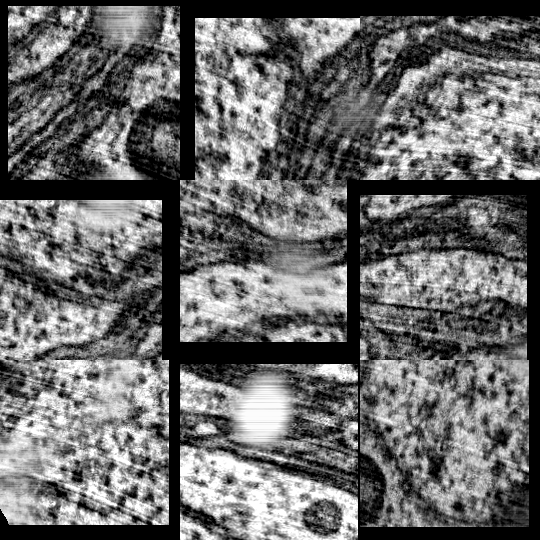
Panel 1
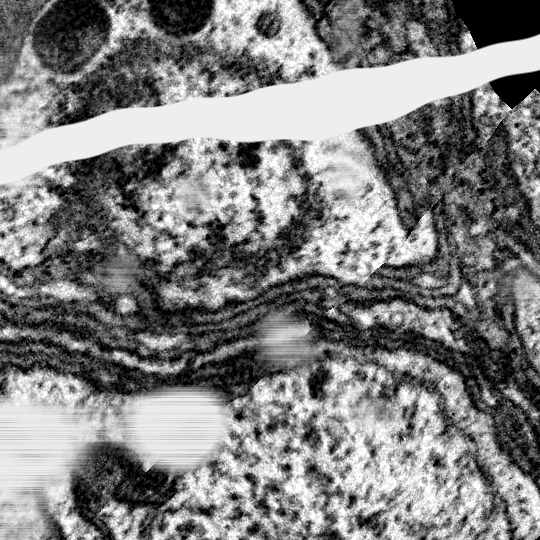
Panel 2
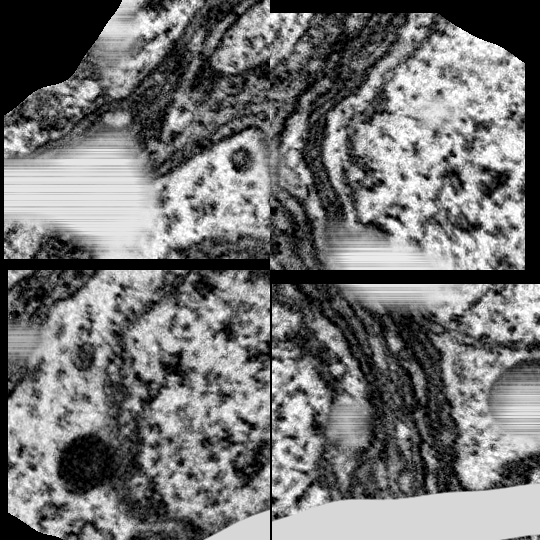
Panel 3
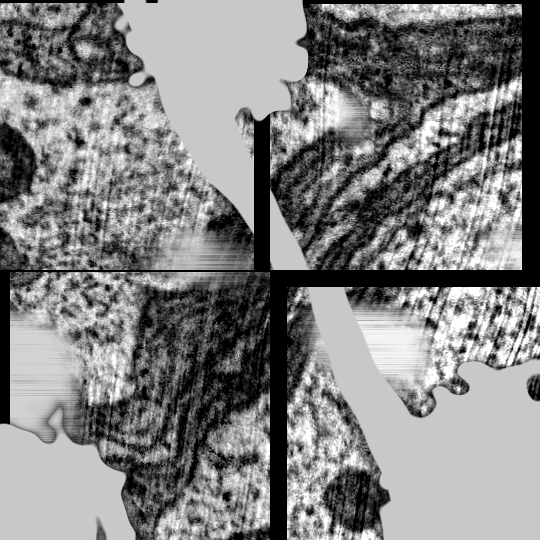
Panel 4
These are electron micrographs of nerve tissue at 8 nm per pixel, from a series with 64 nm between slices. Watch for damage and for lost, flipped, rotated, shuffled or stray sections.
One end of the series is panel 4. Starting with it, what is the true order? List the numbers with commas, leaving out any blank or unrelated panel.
4, 2, 3, 1

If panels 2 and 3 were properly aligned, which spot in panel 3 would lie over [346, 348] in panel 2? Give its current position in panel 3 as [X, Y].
[337, 216]

